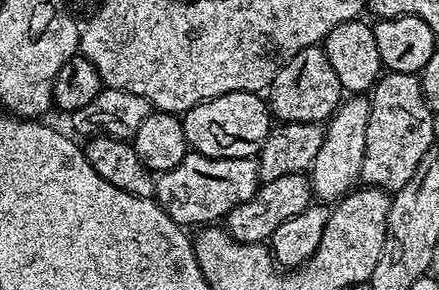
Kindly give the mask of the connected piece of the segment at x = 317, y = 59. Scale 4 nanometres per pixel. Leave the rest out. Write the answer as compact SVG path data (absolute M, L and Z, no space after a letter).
M320 46L308 47L291 61L287 61L279 69L267 91L267 106L274 120L281 123L320 123L324 124L329 116L341 106L343 102L343 88L339 77L335 77L335 69L331 69L331 61L327 61L327 53Z

